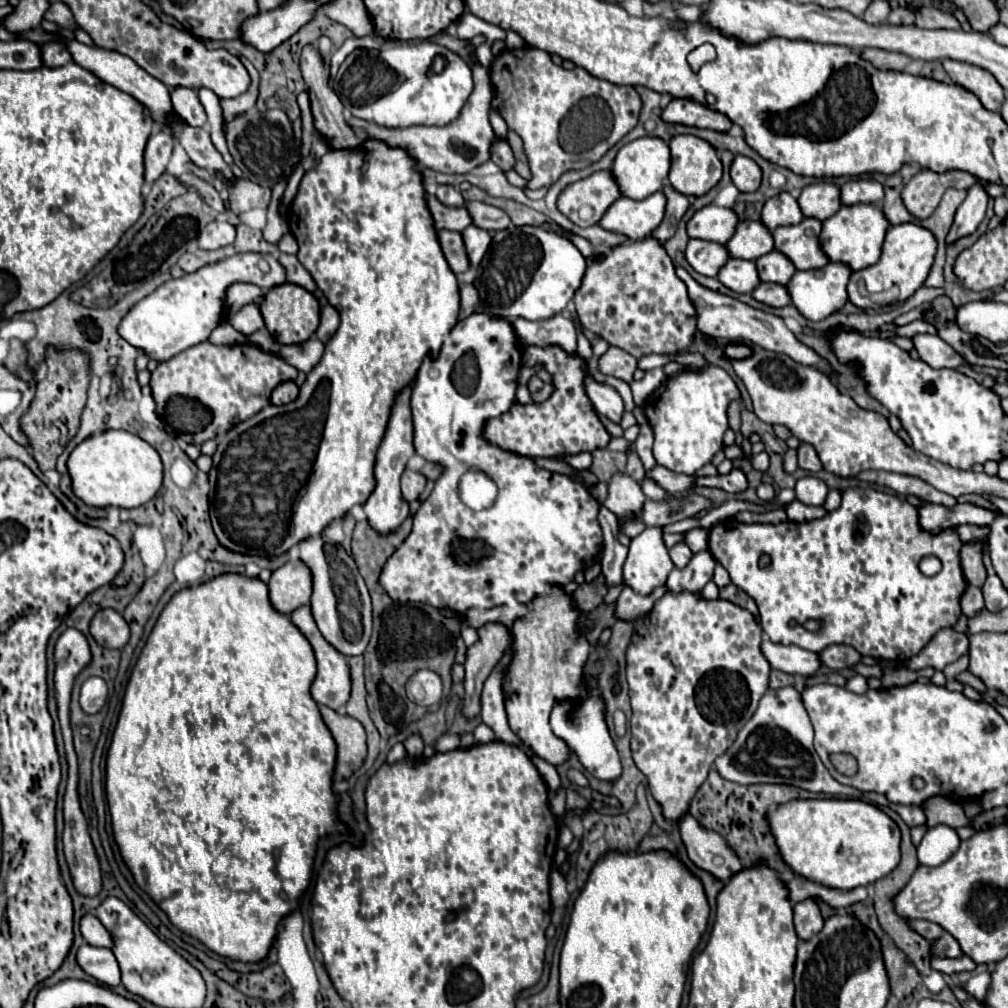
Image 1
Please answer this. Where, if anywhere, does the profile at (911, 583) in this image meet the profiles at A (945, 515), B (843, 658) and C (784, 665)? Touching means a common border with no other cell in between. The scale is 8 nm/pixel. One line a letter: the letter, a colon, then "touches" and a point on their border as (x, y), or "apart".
A: touches (924, 531)
B: touches (843, 645)
C: touches (790, 644)

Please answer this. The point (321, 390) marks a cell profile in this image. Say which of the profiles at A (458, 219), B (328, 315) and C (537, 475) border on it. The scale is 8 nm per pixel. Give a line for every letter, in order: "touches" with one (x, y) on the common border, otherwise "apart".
A: touches (429, 213)
B: touches (339, 321)
C: touches (419, 368)

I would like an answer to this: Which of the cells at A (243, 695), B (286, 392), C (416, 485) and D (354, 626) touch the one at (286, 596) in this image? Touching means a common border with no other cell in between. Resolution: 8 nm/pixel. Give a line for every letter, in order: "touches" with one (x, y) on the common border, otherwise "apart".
A: touches (272, 605)
B: apart
C: apart
D: touches (311, 578)

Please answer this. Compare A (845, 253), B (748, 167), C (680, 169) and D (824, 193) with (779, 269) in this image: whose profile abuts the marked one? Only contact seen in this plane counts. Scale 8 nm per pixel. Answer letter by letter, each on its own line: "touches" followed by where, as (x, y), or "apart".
A: apart
B: apart
C: apart
D: apart

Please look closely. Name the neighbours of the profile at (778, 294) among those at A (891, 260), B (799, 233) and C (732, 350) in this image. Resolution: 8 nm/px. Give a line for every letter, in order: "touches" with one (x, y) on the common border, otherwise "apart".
A: apart
B: apart
C: apart

